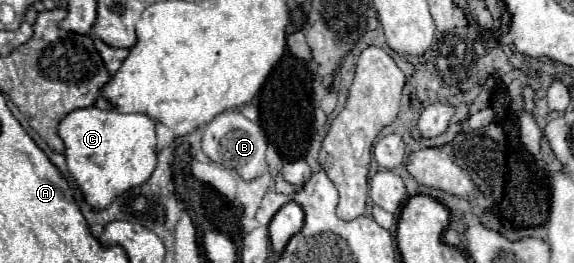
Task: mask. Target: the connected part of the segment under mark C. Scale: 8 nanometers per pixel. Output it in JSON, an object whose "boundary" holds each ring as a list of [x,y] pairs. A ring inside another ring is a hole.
{"boundary":[[[97,106],[77,108],[61,120],[59,136],[67,148],[65,158],[71,178],[95,210],[107,208],[115,196],[147,182],[157,164],[155,120],[147,114],[123,114],[117,110],[99,110]]]}

